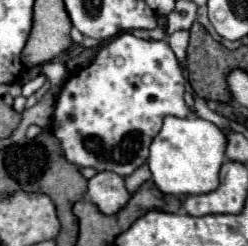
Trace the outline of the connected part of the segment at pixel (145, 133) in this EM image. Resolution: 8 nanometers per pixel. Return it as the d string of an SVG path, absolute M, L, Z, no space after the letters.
M121 32L109 44L99 48L95 60L87 68L75 72L65 82L55 104L51 128L55 138L61 142L67 162L79 168L91 166L97 172L109 170L125 178L135 168L147 162L149 144L161 130L165 116L177 116L177 118L189 116L183 92L185 92L185 78L179 68L179 60L175 58L171 46L165 40L141 40L129 32Z

